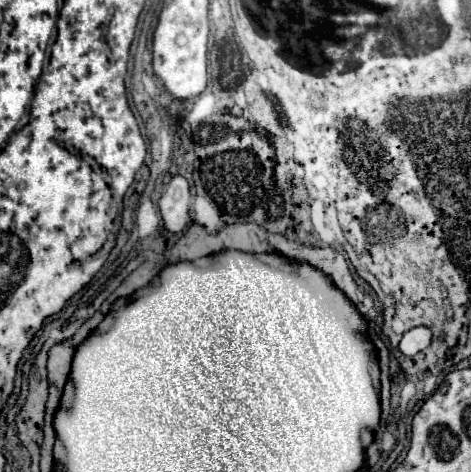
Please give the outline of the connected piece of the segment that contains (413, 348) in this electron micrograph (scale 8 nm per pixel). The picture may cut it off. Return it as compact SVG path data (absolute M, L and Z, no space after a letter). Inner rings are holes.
M420 325L420 327L414 327L408 333L404 333L404 337L400 341L400 351L404 355L416 355L422 349L426 349L430 345L430 341L432 341L432 329Z

